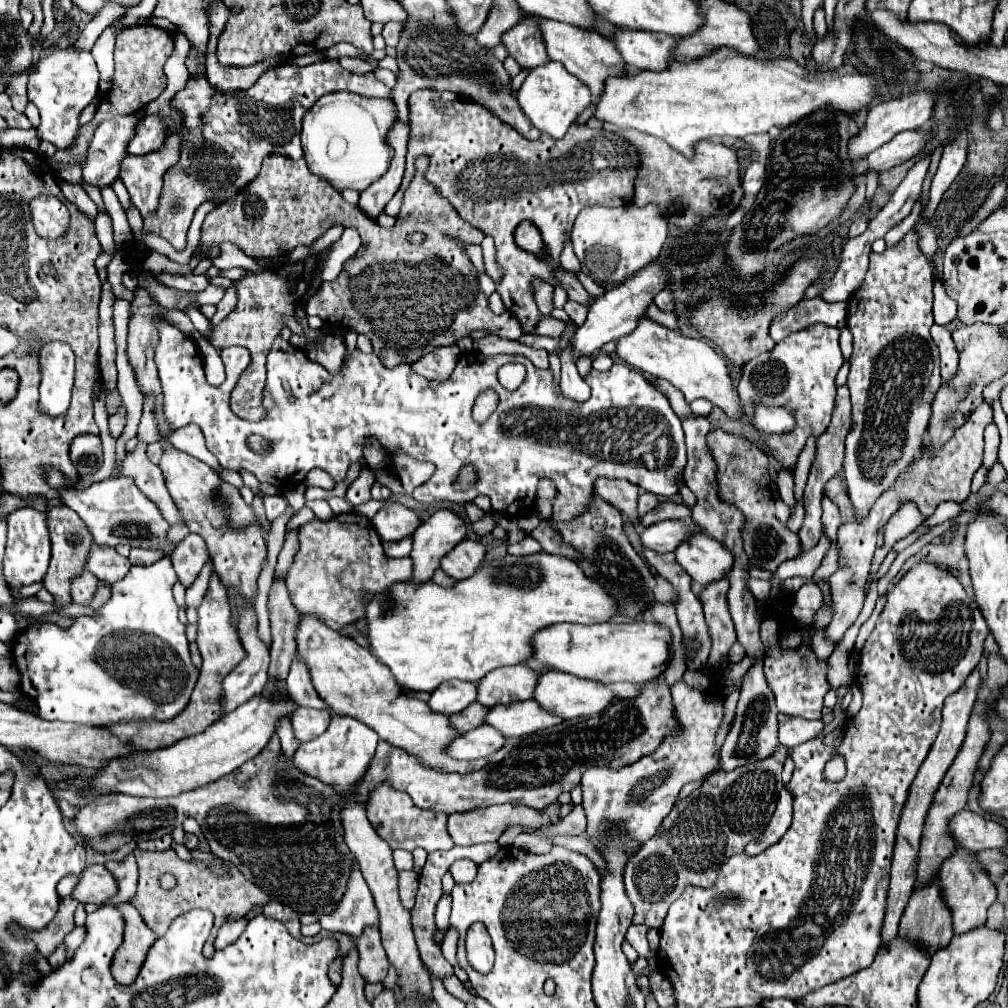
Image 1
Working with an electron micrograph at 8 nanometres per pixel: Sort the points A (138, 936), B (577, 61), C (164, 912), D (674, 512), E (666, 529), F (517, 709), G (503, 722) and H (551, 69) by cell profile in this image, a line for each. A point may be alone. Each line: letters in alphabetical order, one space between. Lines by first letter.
A
B
C
D
E
F G
H

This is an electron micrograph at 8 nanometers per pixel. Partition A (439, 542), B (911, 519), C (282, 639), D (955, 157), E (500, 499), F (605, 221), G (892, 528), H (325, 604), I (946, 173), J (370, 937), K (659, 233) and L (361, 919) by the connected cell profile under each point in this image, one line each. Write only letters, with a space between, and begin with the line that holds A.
A
B G
C
D I
E
F K
H
J
L

